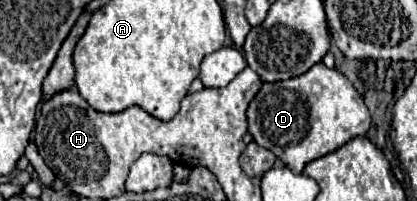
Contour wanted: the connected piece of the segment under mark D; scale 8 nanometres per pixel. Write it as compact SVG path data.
M316 63L298 77L264 83L250 101L246 117L248 133L254 141L270 149L290 171L302 171L306 163L340 149L350 139L366 135L370 129L370 113L362 95L342 73L322 63Z

